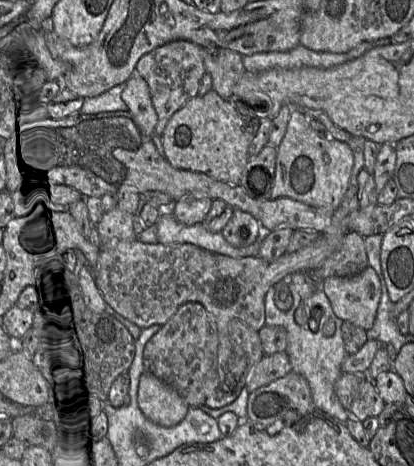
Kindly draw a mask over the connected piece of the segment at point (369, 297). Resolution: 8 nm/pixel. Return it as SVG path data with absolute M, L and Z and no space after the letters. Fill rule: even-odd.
M372 267L351 277L329 277L321 282L336 316L366 331L377 318L382 289L380 279Z

